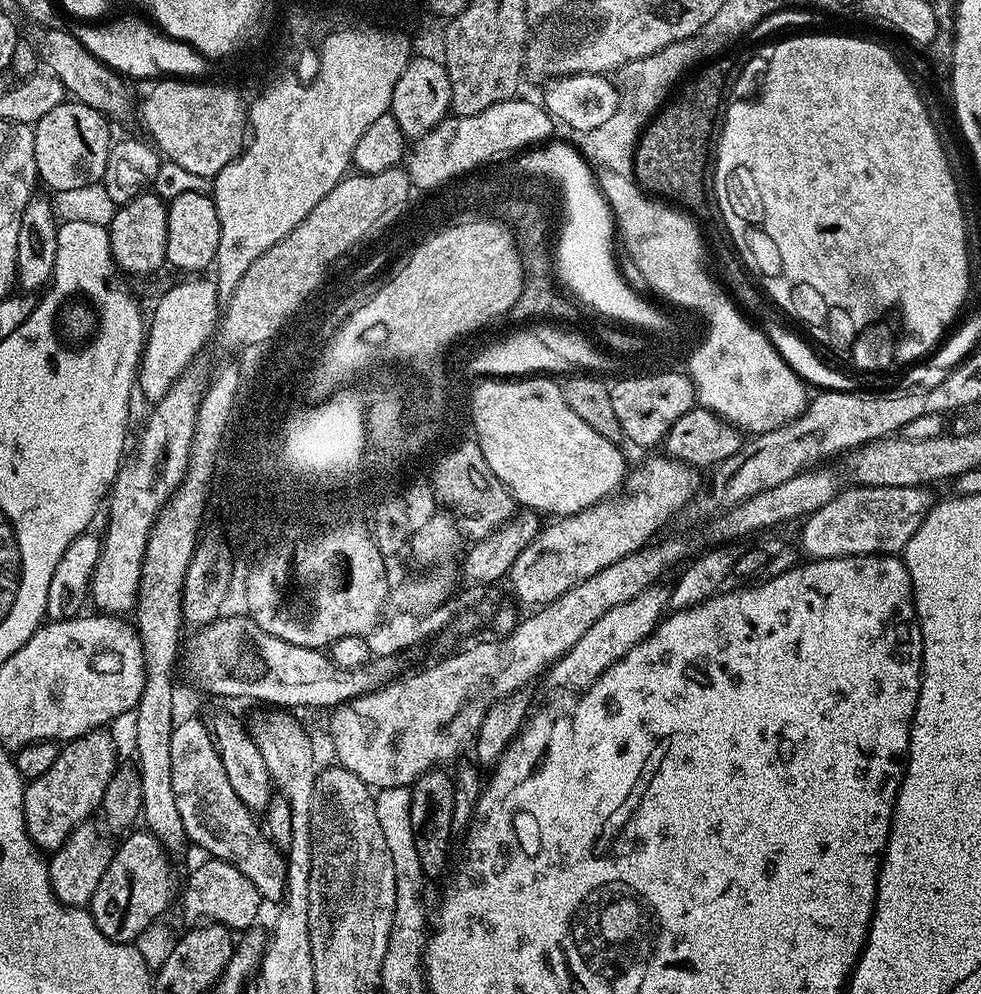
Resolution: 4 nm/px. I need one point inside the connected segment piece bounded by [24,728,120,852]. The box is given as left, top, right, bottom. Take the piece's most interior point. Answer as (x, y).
(56, 803)

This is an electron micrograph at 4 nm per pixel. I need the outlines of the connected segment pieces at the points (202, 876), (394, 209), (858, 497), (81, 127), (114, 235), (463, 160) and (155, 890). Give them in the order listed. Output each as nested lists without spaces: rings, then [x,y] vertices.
[[[205,859],[201,868],[196,868],[188,876],[188,885],[184,888],[184,916],[189,925],[201,922],[224,924],[233,930],[251,929],[257,922],[262,897],[260,889],[246,875],[224,860]]]
[[[397,166],[377,176],[349,175],[341,180],[334,190],[330,190],[330,194],[326,194],[326,198],[322,198],[322,202],[318,202],[318,206],[314,206],[314,210],[310,210],[310,214],[306,214],[306,218],[302,218],[302,222],[298,222],[298,226],[294,226],[294,230],[290,230],[286,238],[282,238],[277,244],[270,246],[270,250],[263,252],[252,263],[250,270],[242,274],[238,290],[226,302],[218,322],[218,340],[220,336],[221,346],[248,350],[266,341],[276,331],[277,325],[300,304],[301,297],[320,280],[321,272],[324,272],[325,264],[328,264],[329,260],[339,261],[339,252],[348,248],[353,241],[360,240],[361,237],[366,237],[375,229],[381,229],[383,225],[388,224],[389,220],[400,212],[405,200],[405,181],[401,177],[403,170],[403,167]]]
[[[848,486],[848,489],[837,491],[834,497],[822,510],[807,517],[799,525],[800,544],[798,548],[805,557],[815,560],[836,559],[839,556],[887,556],[903,553],[906,542],[922,526],[926,514],[932,508],[933,497],[928,497],[929,489],[922,488],[866,488]]]
[[[79,102],[54,106],[34,126],[36,174],[53,188],[53,193],[77,190],[101,183],[114,143],[109,121],[98,110]]]
[[[145,190],[128,204],[119,205],[107,229],[112,256],[121,273],[129,277],[148,276],[165,267],[168,258],[168,204],[152,190]]]
[[[520,99],[507,100],[504,104],[496,105],[493,111],[483,112],[481,116],[457,119],[453,128],[444,126],[419,139],[415,143],[416,149],[413,152],[411,149],[407,157],[406,169],[420,185],[434,185],[458,172],[464,173],[464,169],[471,169],[472,165],[480,164],[488,157],[496,156],[496,153],[505,152],[511,157],[533,146],[543,145],[554,126],[552,116],[539,103],[531,104],[528,100]]]
[[[149,830],[133,831],[125,835],[118,847],[113,851],[108,869],[102,875],[98,888],[94,890],[90,903],[90,911],[94,922],[102,934],[119,944],[139,941],[139,936],[163,914],[168,908],[168,899],[172,896],[172,872],[168,869],[168,856],[165,845],[155,832]]]

